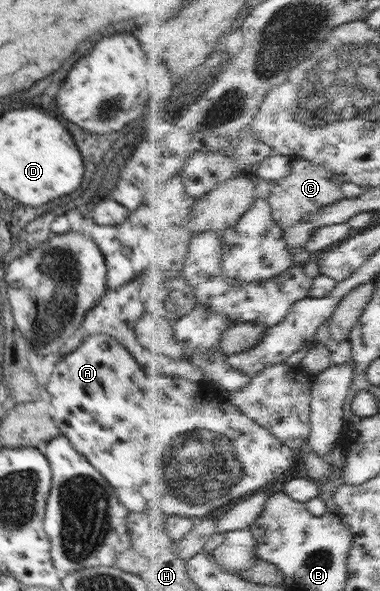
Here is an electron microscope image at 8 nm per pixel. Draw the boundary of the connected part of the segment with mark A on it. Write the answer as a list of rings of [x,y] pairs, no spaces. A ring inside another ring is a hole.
[[[91,334],[77,347],[75,351],[67,354],[65,360],[61,360],[55,370],[50,375],[50,381],[47,383],[47,396],[51,394],[51,402],[57,412],[55,413],[55,424],[59,426],[61,434],[69,438],[73,448],[83,454],[111,484],[119,502],[125,506],[125,509],[132,515],[136,522],[161,523],[167,516],[179,514],[192,517],[194,519],[205,518],[213,510],[229,502],[233,502],[239,496],[253,496],[257,491],[261,491],[272,480],[281,478],[287,474],[297,461],[298,452],[288,444],[285,444],[272,430],[265,428],[256,419],[251,418],[247,413],[238,408],[230,399],[223,400],[220,393],[220,387],[217,384],[205,384],[200,378],[191,379],[183,376],[169,376],[164,374],[147,374],[142,366],[133,358],[133,355],[115,338],[110,335]]]

